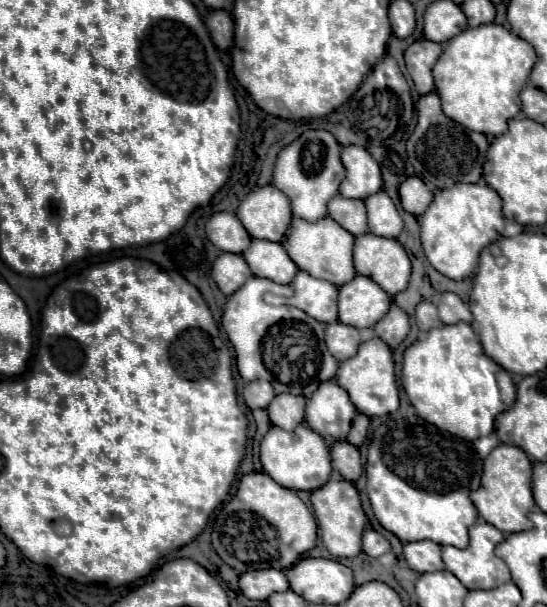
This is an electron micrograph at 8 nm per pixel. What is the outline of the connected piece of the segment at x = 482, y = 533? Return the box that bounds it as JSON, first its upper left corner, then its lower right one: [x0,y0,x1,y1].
[443,523,511,589]

